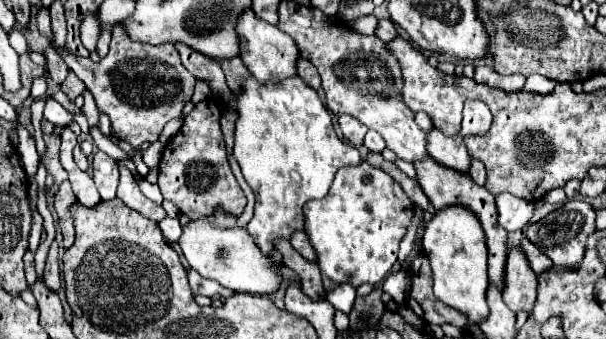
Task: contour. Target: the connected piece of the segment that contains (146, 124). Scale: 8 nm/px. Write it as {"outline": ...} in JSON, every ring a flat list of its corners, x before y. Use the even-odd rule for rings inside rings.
{"outline":[[122,29,112,31,110,51,98,63,82,57,72,57,68,49,62,51,64,63,84,81,86,89,96,99,100,111,104,111,118,137,132,147,140,147,144,141,154,143,164,125,178,117,184,105,192,99,196,77,182,65,174,45,146,45,130,41]]}

